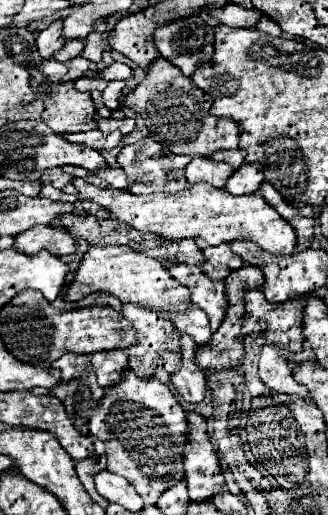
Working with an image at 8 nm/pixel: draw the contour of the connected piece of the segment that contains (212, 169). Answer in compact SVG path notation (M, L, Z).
M194 157L186 165L186 179L188 179L188 183L208 181L214 187L224 187L224 183L232 175L232 171L234 169L228 163L214 161L212 157Z

